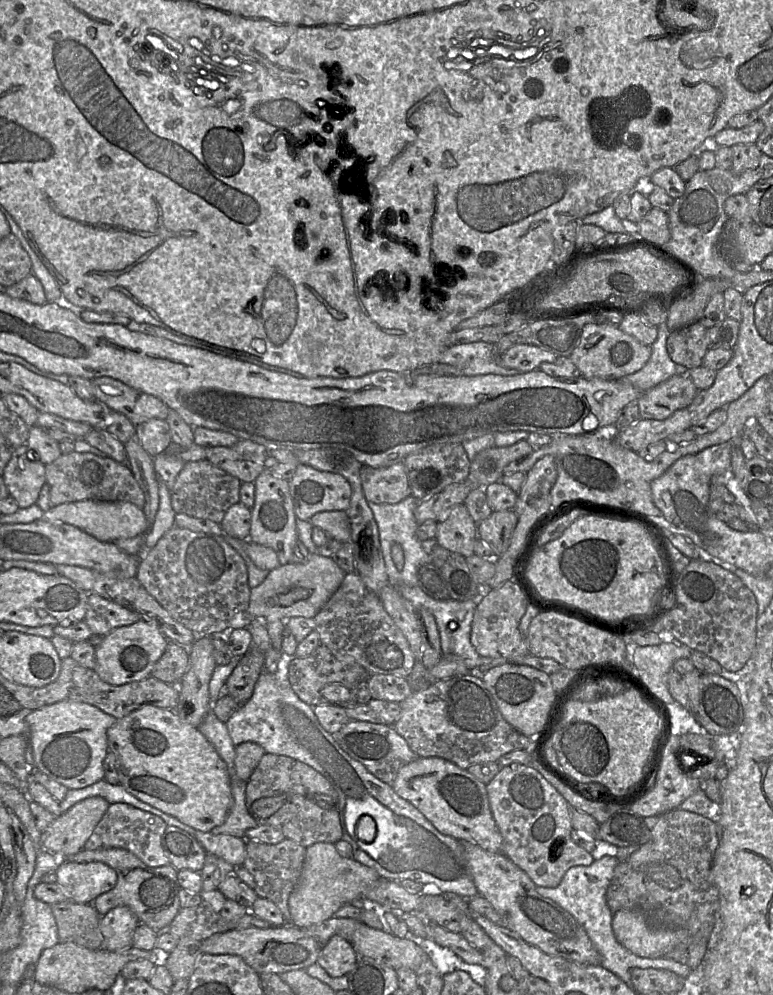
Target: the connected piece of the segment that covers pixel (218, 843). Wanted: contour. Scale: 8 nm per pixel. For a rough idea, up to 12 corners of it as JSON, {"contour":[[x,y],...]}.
{"contour":[[196,831],[207,854],[242,867],[246,840],[228,834]]}

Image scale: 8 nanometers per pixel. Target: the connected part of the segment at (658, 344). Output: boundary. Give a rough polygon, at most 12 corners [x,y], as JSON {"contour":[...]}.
{"contour":[[658,327],[648,362],[622,379],[640,393],[689,369],[667,351],[671,332]]}

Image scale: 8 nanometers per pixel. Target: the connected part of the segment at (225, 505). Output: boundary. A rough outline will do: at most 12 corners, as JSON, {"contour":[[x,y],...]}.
{"contour":[[208,460],[187,462],[172,508],[220,524],[240,502],[238,478]]}

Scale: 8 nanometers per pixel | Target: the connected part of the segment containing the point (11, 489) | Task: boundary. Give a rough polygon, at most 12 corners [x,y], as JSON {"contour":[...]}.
{"contour":[[17,448],[2,474],[19,508],[36,504],[45,465]]}

